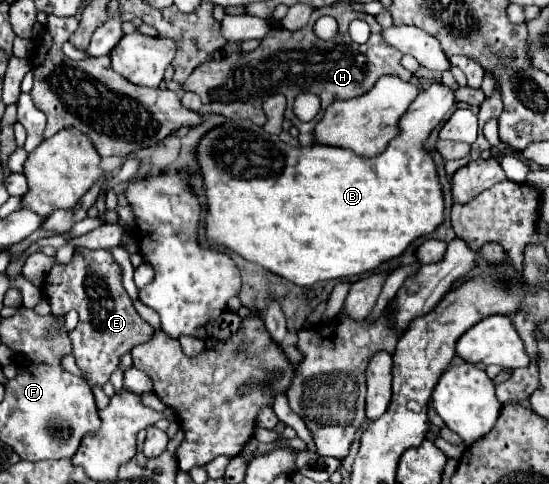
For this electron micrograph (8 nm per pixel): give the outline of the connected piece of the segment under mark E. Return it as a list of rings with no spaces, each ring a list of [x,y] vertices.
[[[76,248],[70,264],[54,264],[46,276],[44,290],[52,304],[52,314],[66,314],[72,308],[80,314],[80,322],[76,330],[70,332],[70,340],[76,366],[86,374],[92,386],[104,386],[110,380],[110,374],[118,368],[120,356],[144,340],[150,340],[154,334],[152,326],[134,310],[120,276],[120,266],[110,250],[90,248]]]

